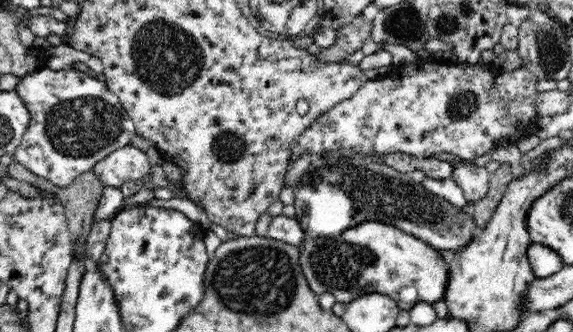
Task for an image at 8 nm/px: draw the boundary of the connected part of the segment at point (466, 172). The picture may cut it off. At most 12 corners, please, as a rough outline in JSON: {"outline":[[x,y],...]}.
{"outline":[[455,158],[451,179],[467,202],[488,194],[490,177],[484,166]]}

